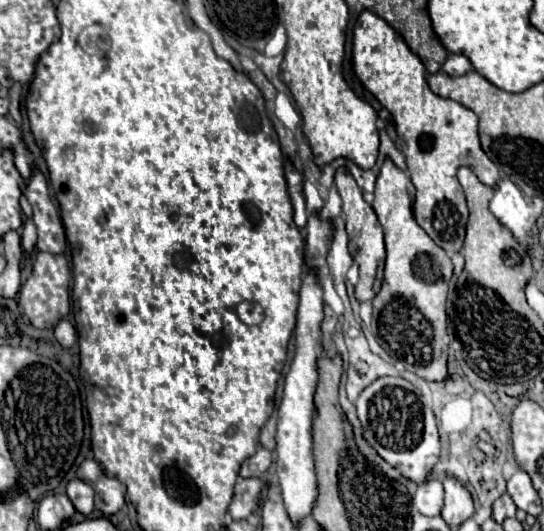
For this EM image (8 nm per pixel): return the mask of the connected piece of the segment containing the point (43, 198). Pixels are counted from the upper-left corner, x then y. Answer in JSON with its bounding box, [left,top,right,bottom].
[24,172,66,254]

